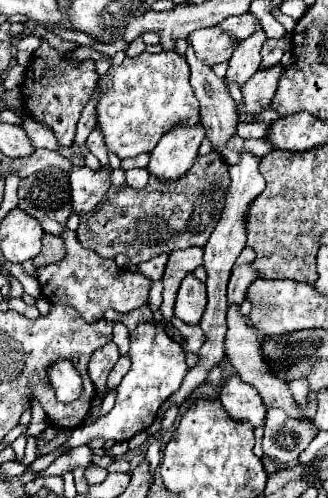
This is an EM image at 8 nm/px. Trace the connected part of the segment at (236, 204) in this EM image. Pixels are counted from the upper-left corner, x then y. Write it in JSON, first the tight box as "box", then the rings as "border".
{"box":[162,152,264,410],"border":[[[242,152],[240,154],[240,162],[230,166],[230,188],[228,188],[228,194],[226,194],[226,206],[224,206],[224,212],[222,212],[222,218],[216,226],[216,230],[212,232],[208,244],[204,246],[204,270],[208,274],[208,280],[206,280],[206,288],[208,288],[208,304],[206,304],[206,310],[204,310],[204,316],[202,316],[202,322],[200,322],[200,328],[204,330],[206,334],[206,342],[202,346],[202,350],[198,350],[198,364],[194,368],[188,370],[182,386],[178,388],[178,392],[166,400],[166,404],[162,406],[164,410],[168,410],[170,404],[182,404],[188,394],[200,386],[204,380],[206,380],[206,374],[210,372],[210,368],[214,368],[222,356],[224,356],[224,338],[226,338],[226,312],[228,312],[228,302],[226,302],[226,286],[228,286],[228,278],[232,274],[232,266],[238,258],[238,254],[242,252],[242,248],[246,246],[246,210],[250,206],[250,202],[264,190],[264,178],[262,174],[258,172],[258,166],[260,166],[260,158],[254,156],[252,152]]]}

